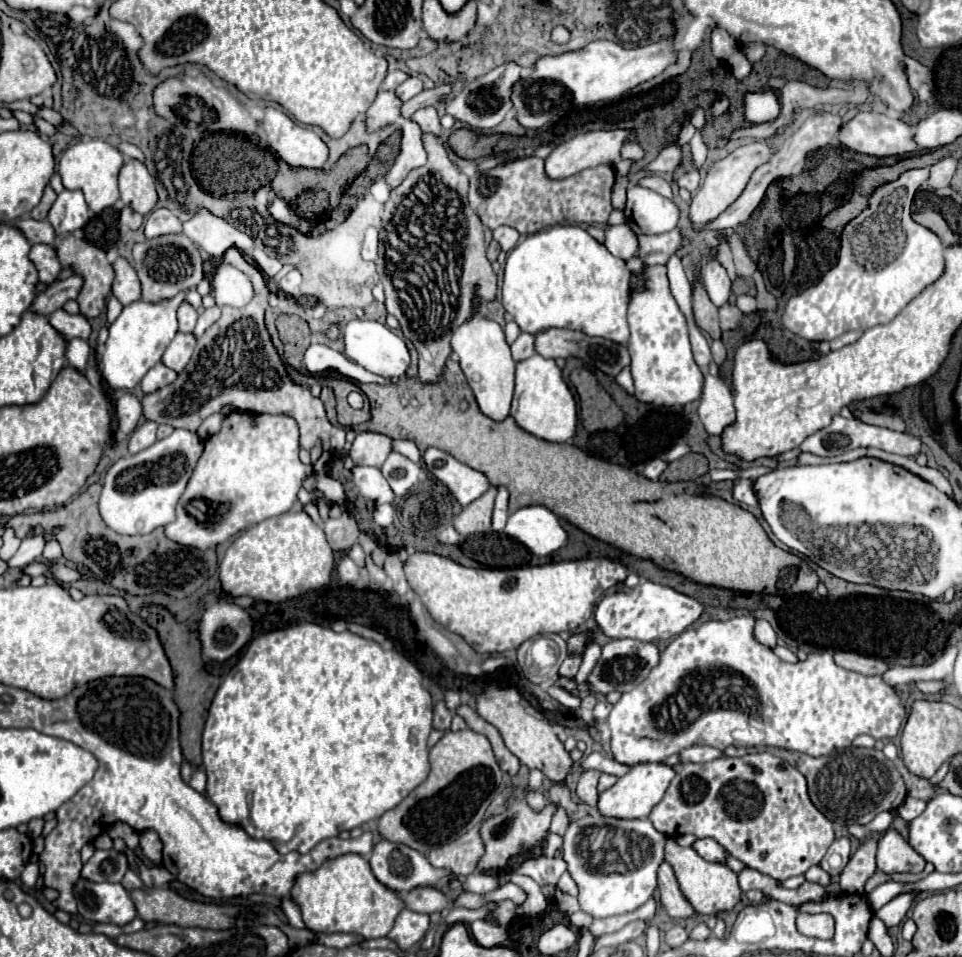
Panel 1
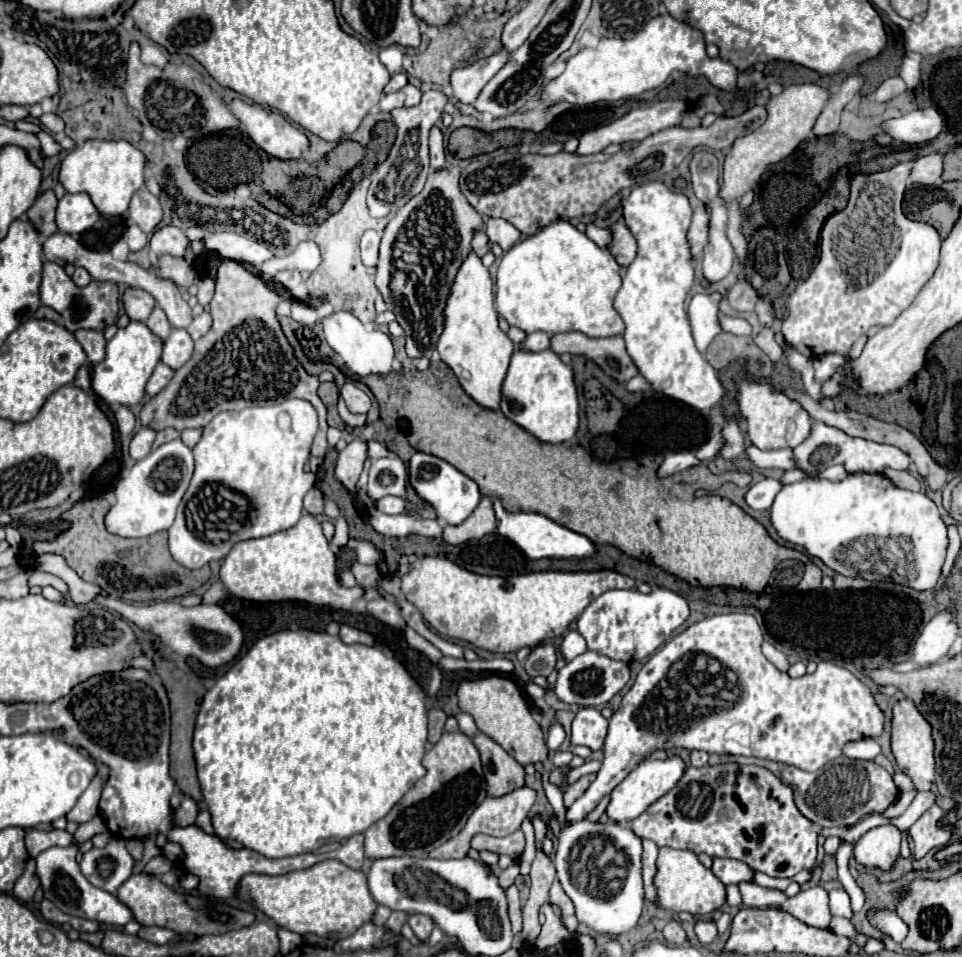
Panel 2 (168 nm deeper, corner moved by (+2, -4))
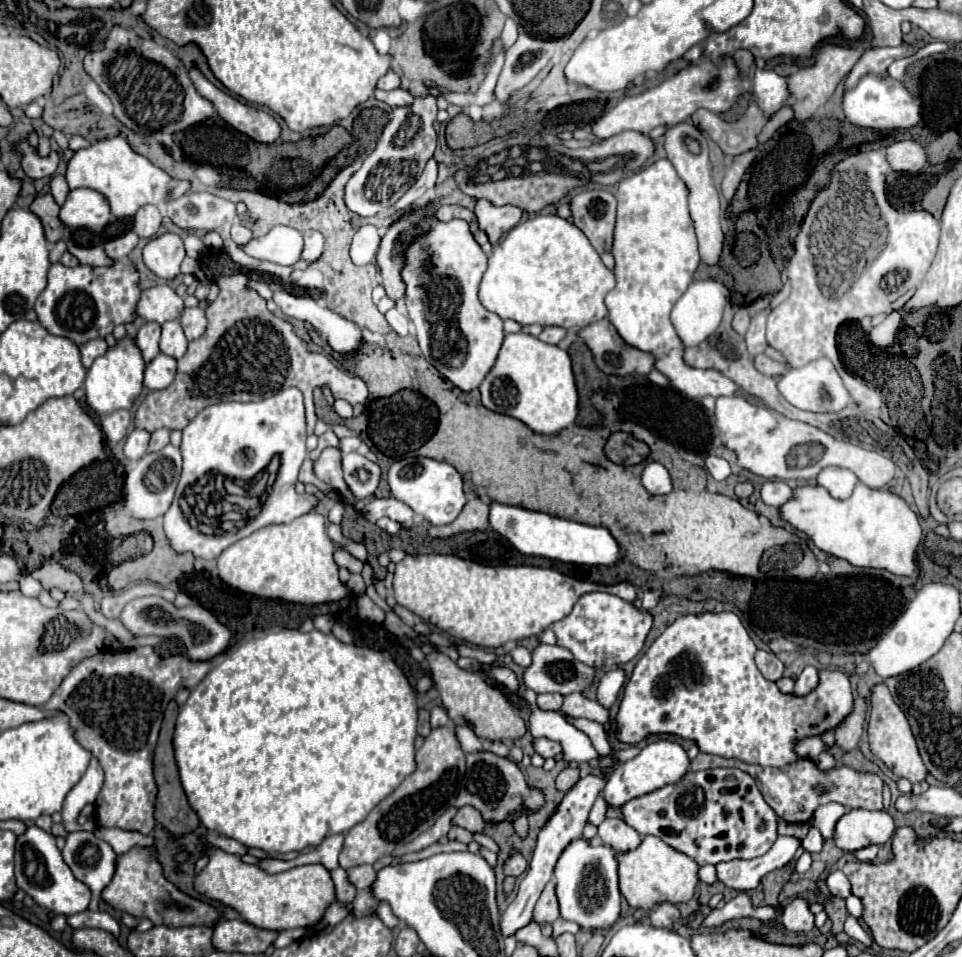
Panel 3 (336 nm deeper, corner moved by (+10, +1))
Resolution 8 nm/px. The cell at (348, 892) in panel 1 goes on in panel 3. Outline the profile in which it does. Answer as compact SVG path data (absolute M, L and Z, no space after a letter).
M211 848L211 852L207 852L207 858L207 866L195 876L195 892L237 910L245 922L257 928L277 932L301 926L309 928L319 922L325 908L335 902L329 870L319 864L297 866L281 874L269 874L259 866L245 864L237 854L229 854L219 848Z

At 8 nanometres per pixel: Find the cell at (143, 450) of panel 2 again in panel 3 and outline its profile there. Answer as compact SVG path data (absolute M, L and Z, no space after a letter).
M133 430L127 440L125 440L125 456L129 460L139 460L145 456L147 452L147 444L149 444L149 432L147 430Z

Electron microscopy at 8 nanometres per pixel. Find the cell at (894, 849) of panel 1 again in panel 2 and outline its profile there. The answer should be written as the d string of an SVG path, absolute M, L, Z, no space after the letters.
M893 825L867 831L855 845L855 861L863 867L891 871L899 859L901 831Z

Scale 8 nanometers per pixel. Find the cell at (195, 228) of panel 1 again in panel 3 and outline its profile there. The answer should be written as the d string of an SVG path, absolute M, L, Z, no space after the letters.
M275 226L269 234L253 238L247 246L243 246L243 250L257 260L293 266L301 260L303 234L289 226Z

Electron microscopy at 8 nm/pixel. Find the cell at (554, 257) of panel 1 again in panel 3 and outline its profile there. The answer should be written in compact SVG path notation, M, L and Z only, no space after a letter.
M537 214L519 222L489 256L489 268L479 286L479 300L497 316L527 324L585 328L607 316L605 296L615 286L615 274L601 262L585 234L555 214Z

